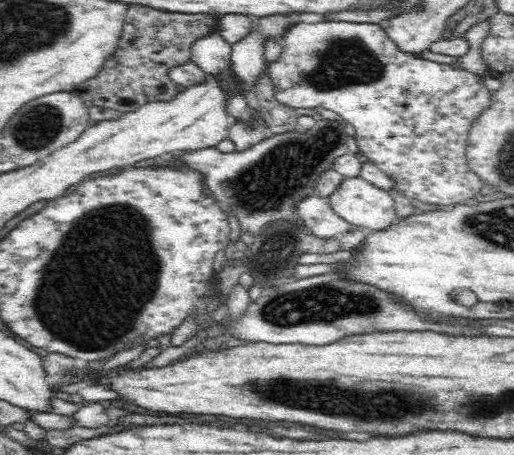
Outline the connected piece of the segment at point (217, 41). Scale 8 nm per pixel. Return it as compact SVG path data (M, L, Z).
M216 29L199 34L189 44L189 57L204 72L225 72L229 60L229 43Z

